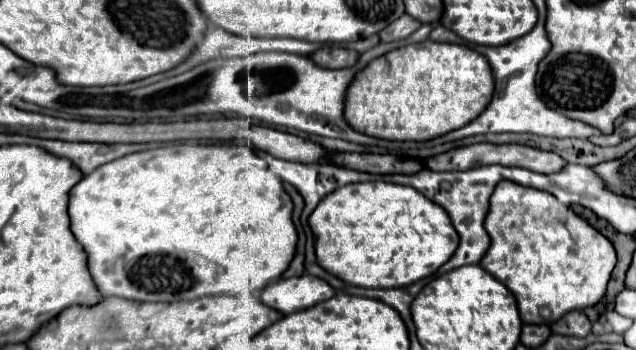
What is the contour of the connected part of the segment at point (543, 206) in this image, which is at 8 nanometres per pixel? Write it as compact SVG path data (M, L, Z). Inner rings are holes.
M500 181L490 197L484 229L490 235L490 247L480 265L514 293L522 323L554 323L572 309L586 309L596 305L606 293L610 273L616 265L612 243L570 207L558 203L554 195L512 181ZM542 309L548 309L550 317L542 317Z

